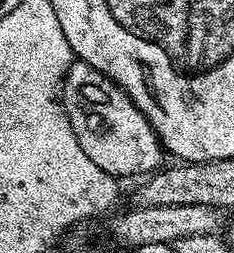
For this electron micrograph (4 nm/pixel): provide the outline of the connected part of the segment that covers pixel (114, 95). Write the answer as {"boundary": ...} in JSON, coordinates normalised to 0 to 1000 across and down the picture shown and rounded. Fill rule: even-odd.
{"boundary":[[[316,233],[278,296],[252,391],[338,577],[355,577],[355,609],[372,609],[372,625],[389,625],[389,640],[406,640],[406,656],[457,688],[504,704],[598,700],[607,688],[650,688],[692,660],[697,589],[645,482],[628,482],[577,403],[560,403],[560,387],[487,316],[457,312],[385,253]]]}

